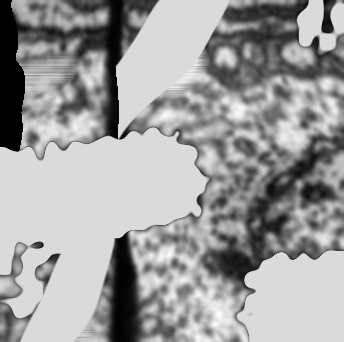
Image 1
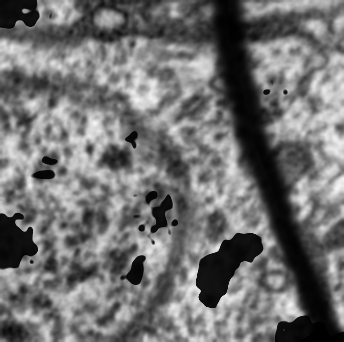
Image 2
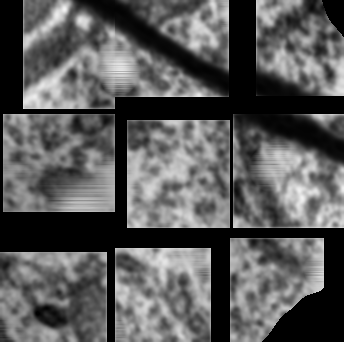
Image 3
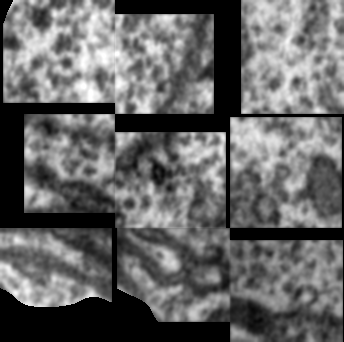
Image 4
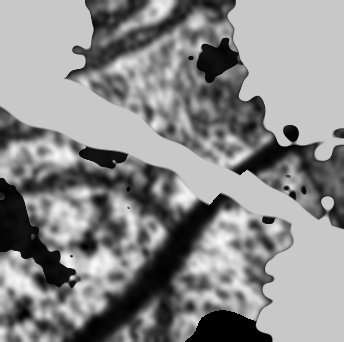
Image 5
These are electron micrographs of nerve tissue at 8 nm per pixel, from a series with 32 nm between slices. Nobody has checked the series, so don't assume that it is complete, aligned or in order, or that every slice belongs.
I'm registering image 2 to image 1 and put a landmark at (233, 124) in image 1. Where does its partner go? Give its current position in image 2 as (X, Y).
(210, 81)

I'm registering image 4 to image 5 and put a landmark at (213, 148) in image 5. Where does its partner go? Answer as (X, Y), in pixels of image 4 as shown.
(217, 167)

